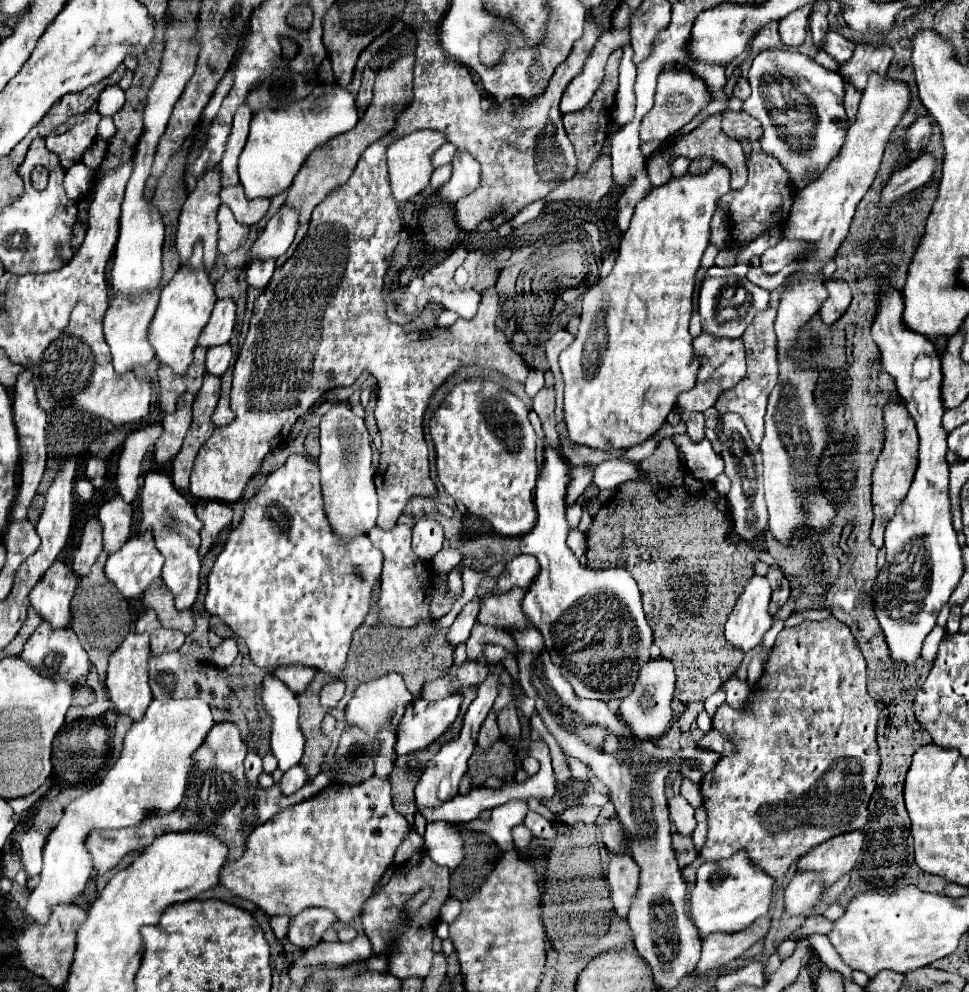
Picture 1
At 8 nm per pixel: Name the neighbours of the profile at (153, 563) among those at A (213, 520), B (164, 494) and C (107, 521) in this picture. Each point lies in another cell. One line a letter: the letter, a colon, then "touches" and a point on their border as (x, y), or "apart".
A: apart
B: touches (157, 548)
C: touches (121, 545)

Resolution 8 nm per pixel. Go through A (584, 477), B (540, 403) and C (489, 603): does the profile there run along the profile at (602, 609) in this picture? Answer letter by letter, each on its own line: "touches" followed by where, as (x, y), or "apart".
A: touches (568, 485)
B: touches (552, 448)
C: touches (521, 609)

